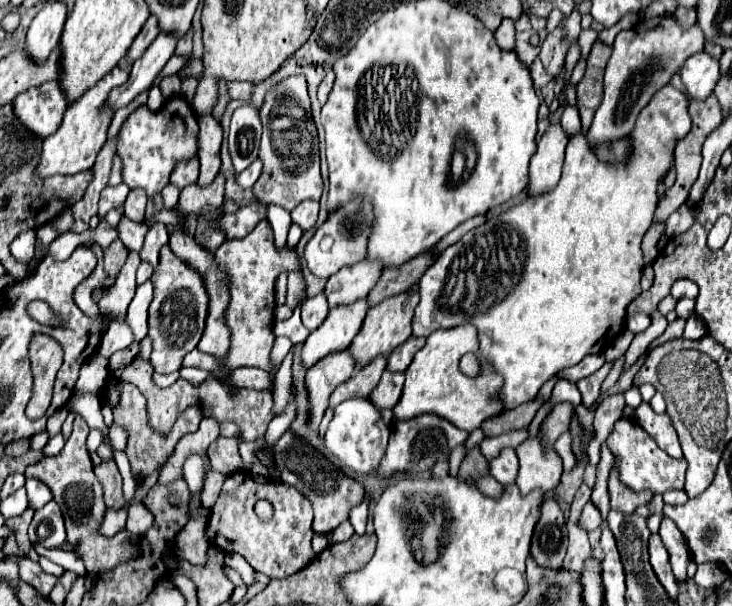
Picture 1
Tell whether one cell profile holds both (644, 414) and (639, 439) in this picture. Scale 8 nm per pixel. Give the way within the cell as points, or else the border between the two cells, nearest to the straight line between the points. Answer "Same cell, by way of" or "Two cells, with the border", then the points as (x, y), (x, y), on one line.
Two cells, with the border (634, 420), (657, 441), (657, 444), (668, 455), (675, 459), (683, 458)

